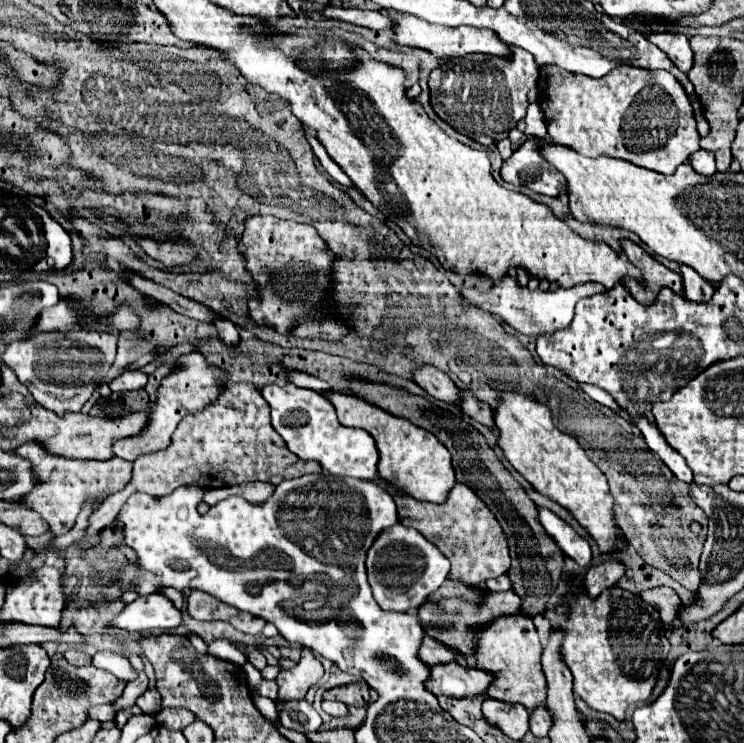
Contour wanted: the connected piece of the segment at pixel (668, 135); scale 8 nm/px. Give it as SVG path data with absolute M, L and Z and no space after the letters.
M556 65L540 67L538 101L540 109L544 109L548 135L552 141L568 145L586 157L610 155L630 161L638 167L658 171L662 175L672 175L678 165L688 161L688 157L700 149L700 135L684 87L670 73L656 73L656 81L652 81L652 75L652 71L632 65L618 65L600 79L556 69Z

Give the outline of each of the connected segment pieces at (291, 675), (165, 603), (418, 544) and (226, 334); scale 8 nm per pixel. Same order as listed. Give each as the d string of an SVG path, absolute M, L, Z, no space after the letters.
M302 649L302 659L292 669L282 669L278 673L278 713L284 703L292 699L304 699L306 691L316 685L324 675L322 663L314 657L310 649Z
M150 593L148 597L138 597L110 623L116 627L144 631L144 629L172 629L180 625L180 611L162 593Z
M396 523L392 529L384 529L368 549L366 571L374 599L382 609L416 615L416 609L420 609L426 597L444 583L450 573L450 561L424 535L416 533L414 527Z
M224 315L216 317L214 327L216 327L216 331L220 333L220 341L222 341L224 345L238 345L238 343L240 343L240 335L238 335L238 331L236 331L236 325L234 325L228 317L224 317Z

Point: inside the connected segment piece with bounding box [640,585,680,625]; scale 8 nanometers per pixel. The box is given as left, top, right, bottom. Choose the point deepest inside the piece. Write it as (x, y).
(664, 599)

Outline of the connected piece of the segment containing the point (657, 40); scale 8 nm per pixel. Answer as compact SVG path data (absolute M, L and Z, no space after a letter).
M650 33L646 37L654 45L658 45L680 71L688 73L688 69L692 67L692 49L688 45L686 35L680 35L680 33Z

